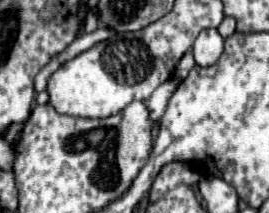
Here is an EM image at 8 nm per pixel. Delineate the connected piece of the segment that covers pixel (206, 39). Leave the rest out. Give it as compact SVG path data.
M209 28L209 30L203 30L195 44L193 44L193 58L195 58L195 64L201 66L201 68L207 68L207 66L213 66L219 56L223 54L223 38L219 36L219 32L215 28Z

